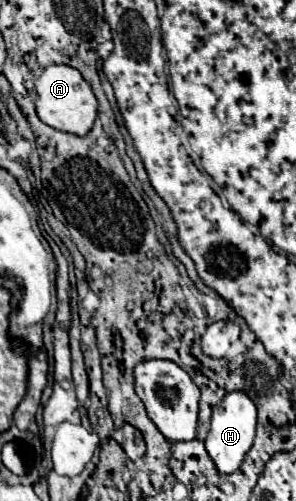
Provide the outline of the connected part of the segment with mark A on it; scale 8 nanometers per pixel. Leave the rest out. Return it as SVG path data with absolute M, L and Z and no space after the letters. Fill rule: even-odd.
M50 64L36 78L34 94L36 94L36 114L44 124L62 132L76 134L76 136L86 136L90 132L96 120L98 102L88 82L82 78L82 74L76 68L66 66L66 64Z

